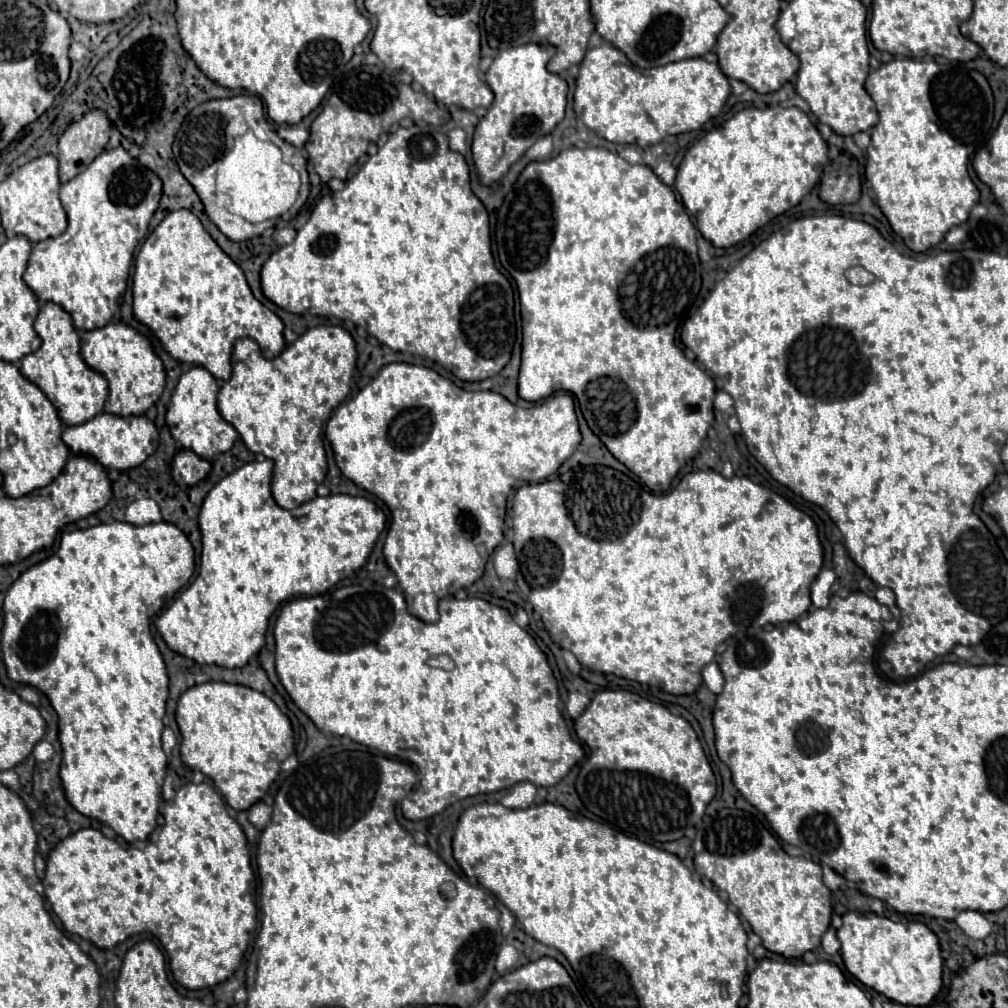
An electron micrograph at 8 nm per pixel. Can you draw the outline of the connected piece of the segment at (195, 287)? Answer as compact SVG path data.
M179 209L169 213L155 227L155 231L145 239L135 261L133 315L141 325L153 331L153 335L159 339L163 349L175 361L205 367L217 381L229 381L231 377L229 359L231 359L231 347L235 339L241 339L241 337L255 339L261 347L261 353L267 359L277 357L285 347L281 319L253 297L241 267L233 263L219 249L219 245L203 229L197 215L193 215L189 209Z

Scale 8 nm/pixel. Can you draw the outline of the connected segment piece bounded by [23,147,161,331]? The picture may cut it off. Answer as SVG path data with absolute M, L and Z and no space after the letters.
M115 147L103 151L83 173L63 183L59 197L67 211L69 227L63 235L33 245L27 269L23 273L23 281L37 295L39 301L51 301L61 305L71 315L73 327L77 331L99 329L113 319L115 311L123 301L133 251L137 243L147 235L149 221L161 199L161 179L147 167L143 167L137 159L133 159L123 147Z

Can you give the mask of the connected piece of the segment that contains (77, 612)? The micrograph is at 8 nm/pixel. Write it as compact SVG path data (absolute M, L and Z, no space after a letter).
M113 521L113 523L101 523L89 529L77 529L61 535L59 549L45 561L37 563L35 567L27 569L7 591L5 603L3 603L3 629L1 629L1 651L3 651L3 663L7 667L7 675L11 681L21 685L33 685L39 691L43 691L59 715L59 741L63 747L63 761L61 761L61 783L65 789L67 801L83 815L97 819L101 823L107 823L119 837L123 837L127 843L135 841L147 841L151 831L157 825L157 811L161 801L161 785L165 779L165 767L167 757L161 749L161 731L163 731L163 717L165 717L165 701L167 701L167 669L163 663L163 657L151 637L149 623L151 619L163 609L165 601L171 599L181 587L187 585L195 569L193 563L193 547L189 539L171 523L159 521L149 523L143 527Z

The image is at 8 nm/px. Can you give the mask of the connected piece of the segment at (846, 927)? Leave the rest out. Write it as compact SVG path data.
M845 913L841 929L837 929L837 939L841 943L841 957L845 969L865 987L875 989L887 999L901 1005L925 1007L939 993L943 967L939 939L923 923L893 923L891 919L879 917L875 913Z

